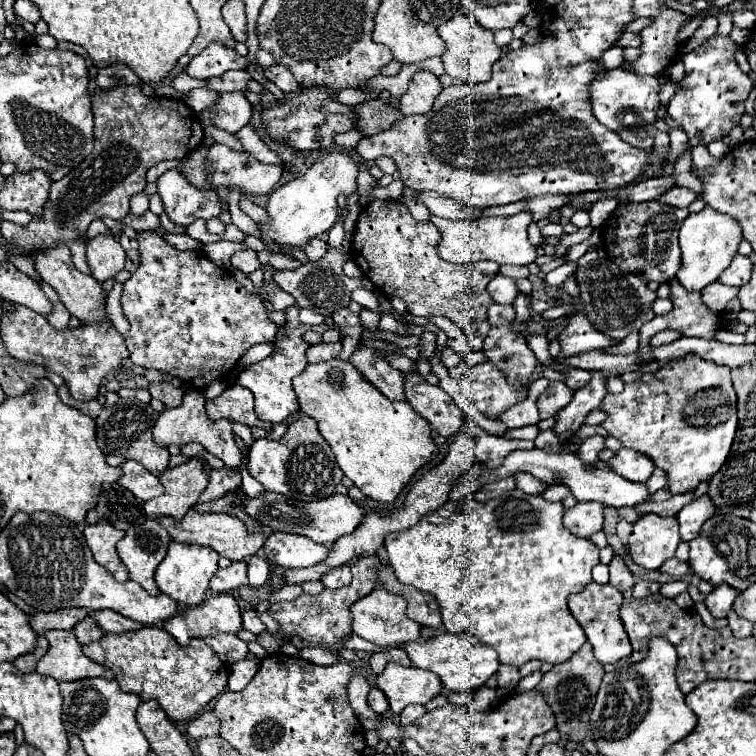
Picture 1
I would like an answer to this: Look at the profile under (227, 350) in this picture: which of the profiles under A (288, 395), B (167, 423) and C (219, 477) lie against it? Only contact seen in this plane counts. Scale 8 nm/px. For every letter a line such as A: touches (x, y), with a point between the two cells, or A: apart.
A: touches (277, 335)
B: touches (194, 387)
C: apart

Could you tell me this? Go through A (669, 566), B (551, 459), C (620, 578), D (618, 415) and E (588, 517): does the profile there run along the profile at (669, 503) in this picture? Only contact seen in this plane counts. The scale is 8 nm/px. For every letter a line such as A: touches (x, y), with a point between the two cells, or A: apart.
A: apart
B: touches (642, 502)
C: apart
D: touches (678, 493)
E: apart

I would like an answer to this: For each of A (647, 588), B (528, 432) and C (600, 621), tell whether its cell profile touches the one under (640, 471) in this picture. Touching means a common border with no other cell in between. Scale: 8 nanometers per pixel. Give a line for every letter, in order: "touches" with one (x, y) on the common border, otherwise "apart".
A: apart
B: apart
C: apart

